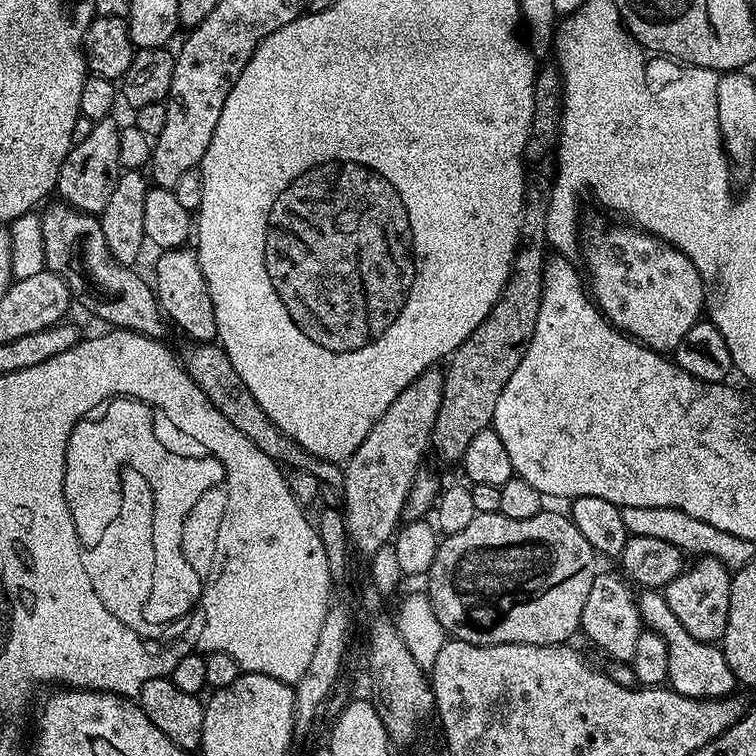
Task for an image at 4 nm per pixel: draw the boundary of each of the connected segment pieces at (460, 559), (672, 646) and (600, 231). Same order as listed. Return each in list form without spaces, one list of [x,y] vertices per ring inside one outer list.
[[[545,510],[534,514],[534,518],[506,518],[499,511],[494,514],[477,512],[474,522],[470,522],[466,530],[458,530],[458,534],[450,534],[439,541],[434,562],[426,574],[426,593],[438,622],[449,637],[471,644],[562,644],[571,641],[571,636],[581,631],[582,610],[586,606],[590,586],[594,586],[594,578],[598,574],[596,560],[598,561],[597,552],[592,549],[590,542],[586,542],[586,538],[582,538],[582,530],[574,526],[571,515],[564,513],[563,516],[560,512]]]
[[[644,590],[636,596],[636,604],[640,607],[640,617],[647,631],[658,634],[662,642],[666,642],[668,667],[667,687],[673,692],[695,700],[717,700],[723,696],[733,695],[737,691],[738,681],[724,657],[723,647],[707,644],[698,638],[693,638],[678,622],[674,610],[666,602],[663,591]]]
[[[616,222],[609,228],[596,228],[593,232],[583,233],[582,252],[584,248],[584,264],[588,267],[587,283],[590,285],[590,295],[597,308],[603,312],[608,323],[619,328],[625,336],[639,340],[648,348],[661,354],[675,353],[678,342],[686,338],[686,330],[701,319],[706,308],[706,281],[700,271],[694,266],[680,248],[669,244],[667,240],[658,237],[644,229],[629,226],[624,222]]]

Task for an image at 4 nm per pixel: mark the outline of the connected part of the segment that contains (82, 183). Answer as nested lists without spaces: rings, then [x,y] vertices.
[[[111,116],[95,121],[90,136],[85,141],[73,145],[59,170],[57,195],[65,203],[89,215],[98,216],[104,212],[122,171],[118,158],[121,127],[115,120],[116,118]]]

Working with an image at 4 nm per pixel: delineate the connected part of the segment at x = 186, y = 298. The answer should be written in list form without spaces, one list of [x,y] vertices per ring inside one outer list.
[[[191,247],[166,248],[156,260],[156,280],[154,291],[160,304],[160,311],[185,332],[192,342],[212,342],[217,339],[214,302],[202,274],[200,257]]]

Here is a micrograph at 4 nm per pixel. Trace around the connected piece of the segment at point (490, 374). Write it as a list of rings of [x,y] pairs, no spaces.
[[[552,62],[539,67],[535,80],[534,92],[535,108],[531,120],[531,134],[524,147],[524,213],[522,214],[522,226],[520,227],[520,245],[516,247],[516,257],[512,263],[512,273],[498,298],[498,302],[490,310],[490,314],[458,346],[446,364],[444,377],[444,393],[438,410],[438,418],[434,422],[432,442],[430,445],[433,453],[437,452],[444,460],[463,461],[466,454],[466,446],[483,428],[489,427],[494,418],[494,406],[498,406],[498,397],[502,395],[502,389],[506,382],[510,382],[510,374],[518,370],[518,362],[526,354],[530,346],[530,338],[534,338],[534,325],[538,323],[538,306],[542,302],[542,290],[544,289],[544,266],[546,263],[546,210],[550,210],[550,194],[552,193],[552,181],[556,179],[557,165],[554,163],[554,153],[558,148],[558,135],[560,127],[560,114],[563,103],[563,80],[560,76],[559,67]]]

